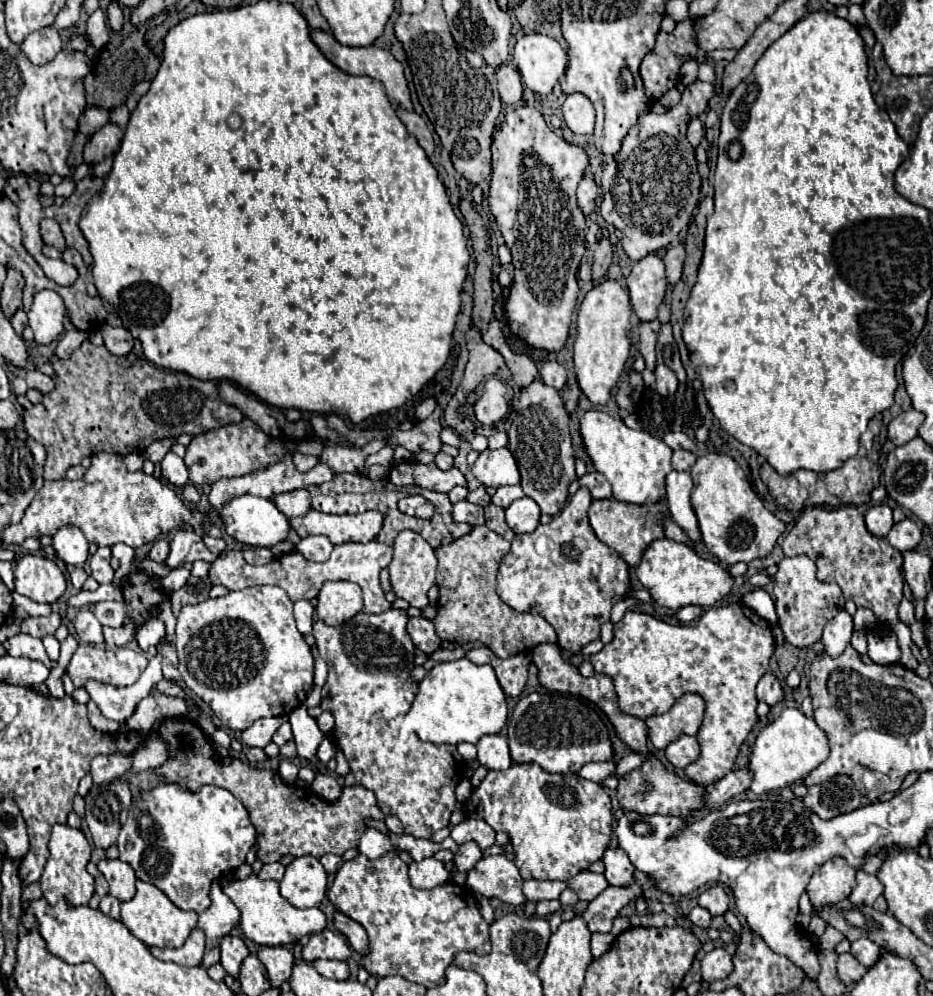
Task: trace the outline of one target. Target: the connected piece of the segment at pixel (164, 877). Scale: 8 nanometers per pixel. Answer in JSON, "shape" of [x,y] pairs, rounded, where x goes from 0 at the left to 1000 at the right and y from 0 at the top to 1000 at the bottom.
{"shape":[[[177,786],[151,794],[143,804],[125,850],[128,862],[145,874],[147,883],[170,891],[192,913],[218,917],[226,911],[226,887],[263,866],[273,838],[267,814],[245,794],[230,788],[203,794]]]}

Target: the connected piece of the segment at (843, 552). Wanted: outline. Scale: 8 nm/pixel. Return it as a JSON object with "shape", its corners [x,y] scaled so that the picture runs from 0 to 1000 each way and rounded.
{"shape":[[[869,509],[865,511],[846,537],[839,541],[839,553],[844,559],[848,557],[865,557],[876,567],[876,581],[886,585],[897,585],[906,597],[906,601],[916,603],[919,609],[929,609],[938,615],[940,623],[959,628],[961,611],[968,601],[968,577],[966,565],[968,557],[959,553],[949,539],[934,537],[927,529],[925,517],[919,509],[899,509],[899,511],[882,511]]]}

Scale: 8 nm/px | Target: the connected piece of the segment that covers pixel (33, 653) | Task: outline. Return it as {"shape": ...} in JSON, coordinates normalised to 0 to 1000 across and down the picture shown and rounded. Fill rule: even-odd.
{"shape":[[[18,636],[14,640],[10,640],[5,646],[3,646],[8,658],[12,660],[31,660],[31,662],[42,662],[46,664],[50,670],[57,670],[57,664],[50,662],[50,656],[46,652],[46,646],[44,642],[38,642],[29,636]]]}

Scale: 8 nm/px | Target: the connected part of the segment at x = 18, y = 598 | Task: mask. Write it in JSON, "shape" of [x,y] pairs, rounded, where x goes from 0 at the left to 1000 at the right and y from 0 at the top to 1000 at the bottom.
{"shape":[[[14,593],[14,607],[16,607],[16,617],[25,619],[25,621],[42,619],[42,617],[53,617],[55,615],[55,607],[33,603],[33,601],[16,595],[16,593]]]}

